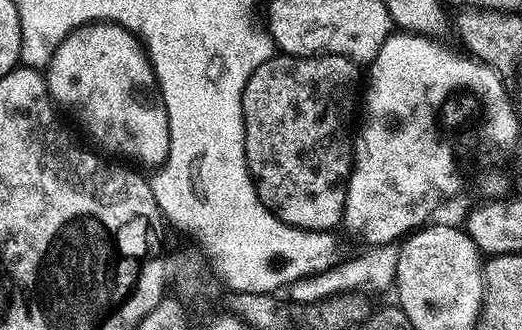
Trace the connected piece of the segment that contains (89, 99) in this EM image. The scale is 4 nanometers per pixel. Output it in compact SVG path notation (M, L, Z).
M103 22L77 29L56 48L56 53L46 68L46 79L53 100L61 109L69 108L84 123L85 130L105 148L105 153L113 152L116 155L113 157L137 165L159 166L164 163L170 150L166 106L160 97L160 88L156 85L156 75L148 54L133 32L128 32L117 24Z

